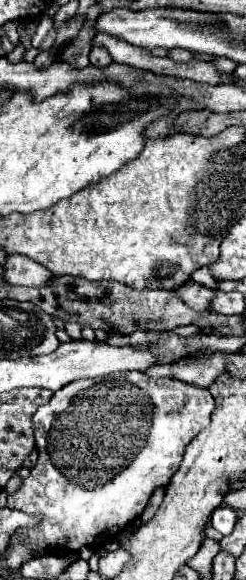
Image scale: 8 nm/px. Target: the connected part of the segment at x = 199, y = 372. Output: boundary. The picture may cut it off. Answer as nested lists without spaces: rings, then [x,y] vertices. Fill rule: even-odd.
[[[217,352],[205,360],[195,360],[195,358],[185,358],[173,364],[165,366],[155,366],[147,368],[143,374],[149,378],[161,378],[161,376],[173,376],[183,382],[209,388],[213,378],[227,372],[227,352]]]

